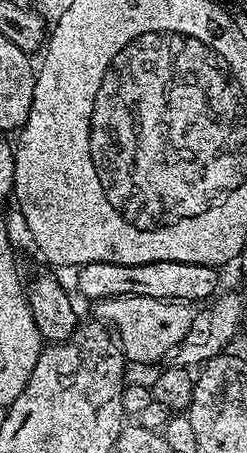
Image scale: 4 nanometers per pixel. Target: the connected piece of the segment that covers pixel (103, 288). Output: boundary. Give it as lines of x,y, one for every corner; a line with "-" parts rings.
157,261
139,265
121,265
120,263
88,263
77,270
78,289
90,301
105,303
112,297
151,297
157,301
185,301
199,303
205,297
213,298
213,265
180,263
179,261

